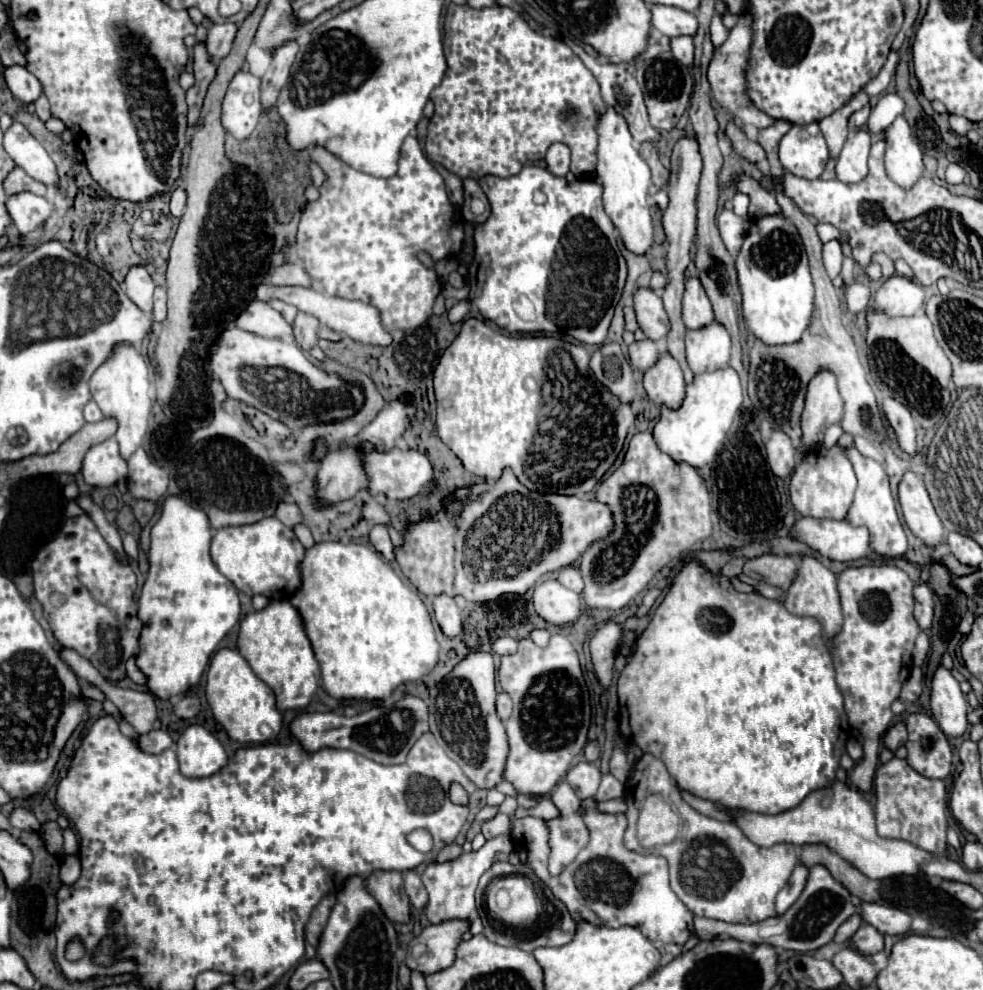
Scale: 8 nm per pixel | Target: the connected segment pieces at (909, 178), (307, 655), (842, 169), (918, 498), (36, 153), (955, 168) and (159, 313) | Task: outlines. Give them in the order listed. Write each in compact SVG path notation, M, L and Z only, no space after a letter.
M899 116L887 130L885 130L885 170L887 176L899 184L901 188L913 188L925 174L923 152L915 142L911 128L903 116Z
M273 600L263 610L247 614L239 624L239 652L251 670L275 692L279 710L305 708L319 686L319 664L305 634L301 614L289 600Z
M853 130L837 158L837 178L841 182L853 184L867 176L867 156L869 156L871 136L867 130Z
M905 472L899 482L899 504L903 510L903 518L909 530L921 538L927 546L937 546L943 542L943 526L941 520L929 500L925 482L915 472Z
M13 122L3 138L5 152L15 160L19 168L23 168L31 178L43 184L57 184L55 164L49 158L47 150L35 140L35 136L21 124Z
M949 164L947 182L949 184L963 184L965 182L965 172L963 172L963 168L959 164Z
M163 290L155 292L155 320L161 322L167 318L167 294Z

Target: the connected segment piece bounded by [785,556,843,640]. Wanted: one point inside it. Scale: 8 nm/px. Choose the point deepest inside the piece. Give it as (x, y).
(814, 593)

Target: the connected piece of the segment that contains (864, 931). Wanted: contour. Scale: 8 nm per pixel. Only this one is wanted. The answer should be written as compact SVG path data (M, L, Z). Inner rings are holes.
M863 924L855 934L853 934L853 944L855 948L861 952L861 954L877 954L883 950L883 934L869 926L869 924Z

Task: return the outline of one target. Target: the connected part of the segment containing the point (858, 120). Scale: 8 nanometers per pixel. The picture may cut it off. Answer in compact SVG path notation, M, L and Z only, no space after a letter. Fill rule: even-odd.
M865 104L859 112L855 112L855 114L851 116L849 126L851 126L851 128L861 128L861 126L865 126L865 122L867 122L867 118L869 118L869 112L871 112L871 104Z

